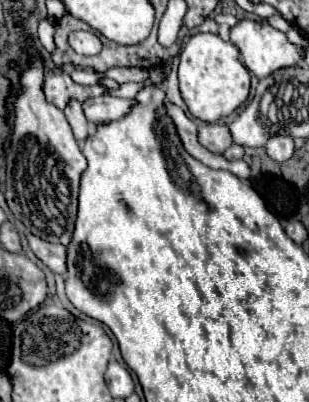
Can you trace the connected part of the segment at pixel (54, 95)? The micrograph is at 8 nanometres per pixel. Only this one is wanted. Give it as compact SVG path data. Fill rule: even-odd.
M55 70L51 74L47 74L45 78L45 96L51 104L65 108L67 100L71 100L71 96L79 96L79 100L87 100L91 96L101 96L105 94L105 86L103 84L95 84L95 86L81 86L75 84L69 74L65 70Z

